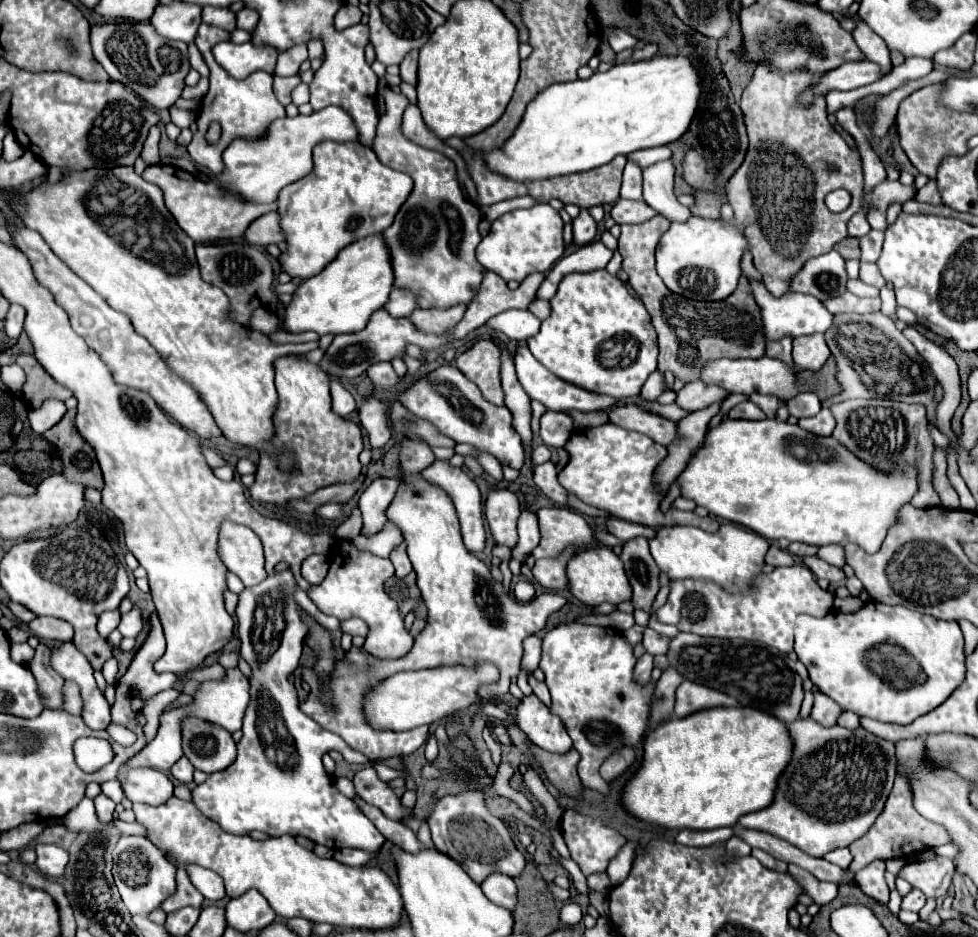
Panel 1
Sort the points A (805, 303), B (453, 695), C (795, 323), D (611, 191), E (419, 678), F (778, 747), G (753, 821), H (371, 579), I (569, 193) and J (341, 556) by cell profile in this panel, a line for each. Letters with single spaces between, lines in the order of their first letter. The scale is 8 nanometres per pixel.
A C
B E
D I
F
G
H J

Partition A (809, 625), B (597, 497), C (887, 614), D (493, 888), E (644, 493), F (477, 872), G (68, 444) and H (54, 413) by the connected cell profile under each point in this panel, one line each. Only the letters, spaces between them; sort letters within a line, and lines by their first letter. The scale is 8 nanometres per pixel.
A C
B E
D
F
G
H

